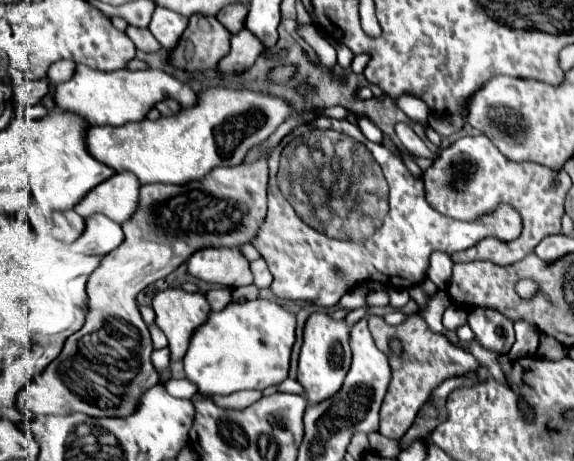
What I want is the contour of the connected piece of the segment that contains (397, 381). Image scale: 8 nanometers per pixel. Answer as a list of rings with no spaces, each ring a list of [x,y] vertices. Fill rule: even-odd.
[[[410,314],[398,326],[386,324],[380,316],[368,316],[368,330],[370,330],[378,350],[382,350],[384,354],[390,354],[390,340],[392,338],[400,340],[400,344],[402,344],[400,356],[396,356],[396,354],[388,356],[392,380],[388,384],[386,396],[384,396],[382,406],[380,406],[380,430],[378,430],[386,438],[400,440],[406,434],[406,430],[414,422],[414,416],[418,412],[418,404],[426,402],[426,398],[434,386],[438,386],[446,378],[468,376],[468,374],[476,374],[480,370],[480,364],[476,362],[476,358],[471,353],[450,344],[449,340],[444,338],[442,334],[432,332],[420,314]]]

